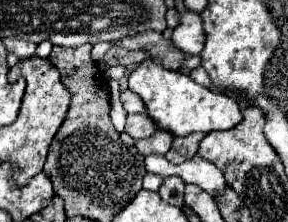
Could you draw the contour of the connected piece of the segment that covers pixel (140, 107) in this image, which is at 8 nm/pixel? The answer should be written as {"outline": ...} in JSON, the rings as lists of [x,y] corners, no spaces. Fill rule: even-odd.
{"outline":[[[122,91],[120,101],[122,101],[122,105],[128,113],[146,113],[146,107],[144,107],[142,99],[132,91]]]}

